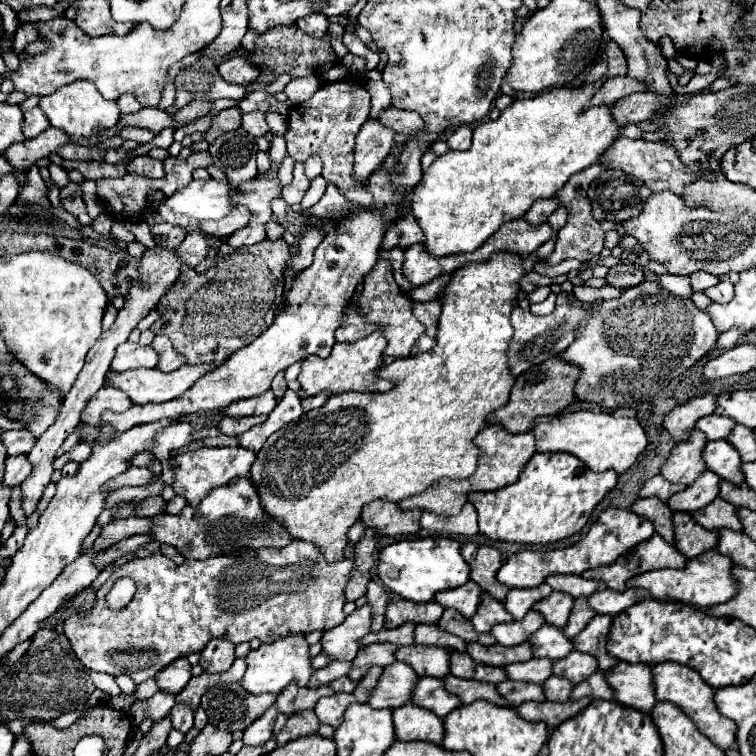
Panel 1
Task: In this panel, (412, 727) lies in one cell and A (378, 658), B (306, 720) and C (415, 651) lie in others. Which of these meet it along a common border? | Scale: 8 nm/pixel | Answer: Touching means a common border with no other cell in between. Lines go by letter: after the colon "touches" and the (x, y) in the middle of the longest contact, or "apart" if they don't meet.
A: apart
B: apart
C: apart

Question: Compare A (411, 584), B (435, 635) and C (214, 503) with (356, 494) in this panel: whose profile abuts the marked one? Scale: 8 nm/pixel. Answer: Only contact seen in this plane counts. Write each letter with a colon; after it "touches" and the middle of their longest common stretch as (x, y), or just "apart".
A: apart
B: apart
C: touches (265, 511)

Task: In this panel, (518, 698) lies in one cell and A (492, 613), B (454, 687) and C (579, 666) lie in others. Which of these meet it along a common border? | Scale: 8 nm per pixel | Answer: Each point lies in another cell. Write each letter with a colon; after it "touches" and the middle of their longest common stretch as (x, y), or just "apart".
A: apart
B: touches (501, 695)
C: apart

